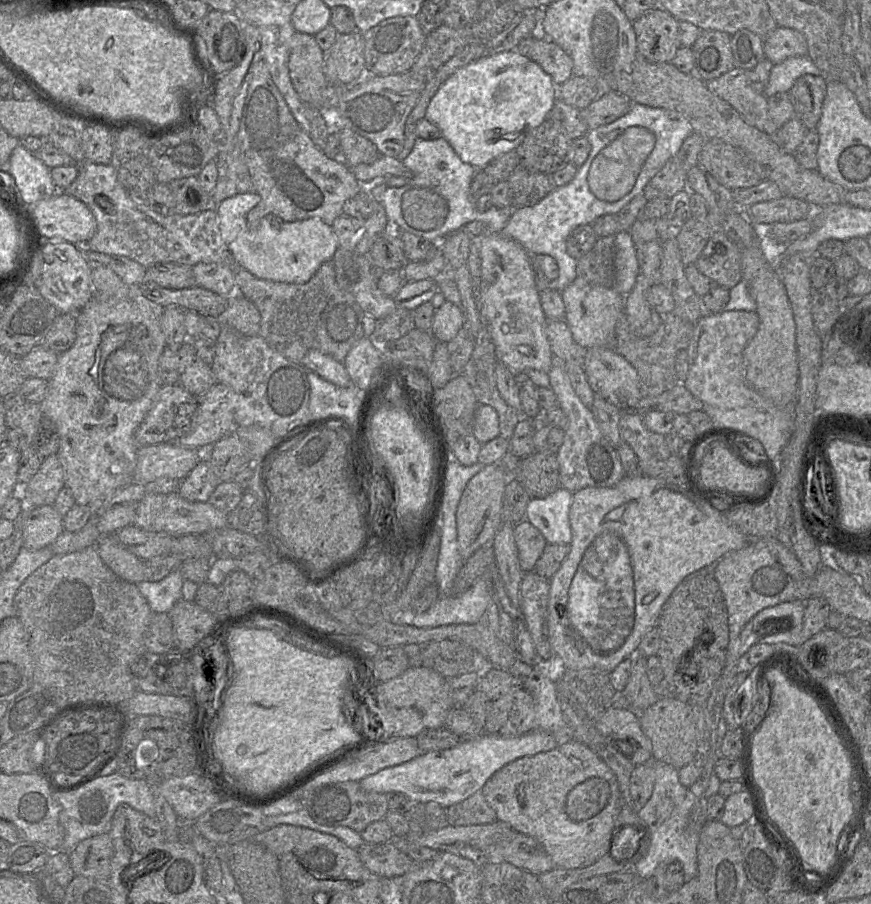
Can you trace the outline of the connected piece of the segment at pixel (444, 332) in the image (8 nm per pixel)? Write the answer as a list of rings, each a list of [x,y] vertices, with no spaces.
[[[445,301],[434,312],[430,333],[436,342],[448,343],[464,325],[464,315],[461,307],[450,301]]]

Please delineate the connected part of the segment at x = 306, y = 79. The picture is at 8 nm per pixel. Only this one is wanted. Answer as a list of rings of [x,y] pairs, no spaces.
[[[298,31],[294,33],[288,69],[300,99],[316,108],[323,108],[323,90],[328,80],[324,74],[324,51],[313,35]]]

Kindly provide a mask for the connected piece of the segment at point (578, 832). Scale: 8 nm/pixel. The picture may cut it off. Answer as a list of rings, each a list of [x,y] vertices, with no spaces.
[[[576,740],[559,741],[553,750],[510,762],[490,777],[481,792],[495,810],[497,821],[535,838],[551,857],[555,868],[585,867],[609,853],[615,821],[622,809],[622,794],[614,772],[594,751]]]

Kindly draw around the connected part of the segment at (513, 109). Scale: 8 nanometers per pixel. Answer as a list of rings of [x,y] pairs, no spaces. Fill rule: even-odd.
[[[517,50],[488,54],[458,69],[431,98],[425,117],[438,127],[460,159],[476,169],[514,151],[525,136],[547,117],[557,100],[557,86],[539,64]]]

